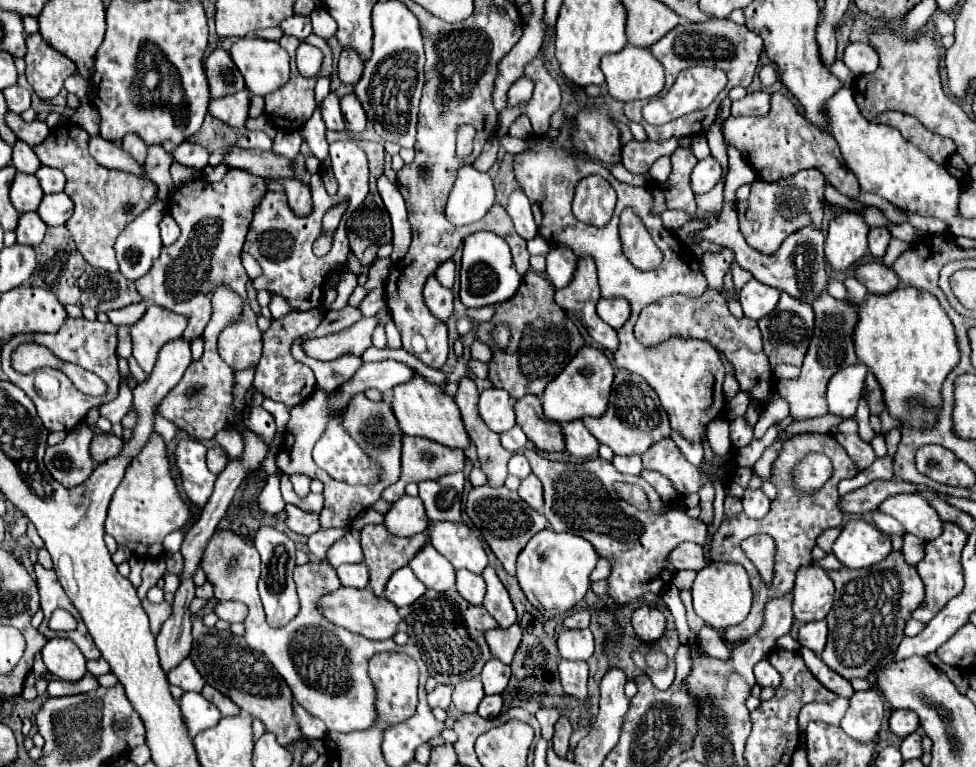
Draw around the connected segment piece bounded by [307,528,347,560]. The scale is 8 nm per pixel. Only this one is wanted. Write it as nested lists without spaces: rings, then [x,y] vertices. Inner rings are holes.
[[[329,528],[329,530],[319,530],[315,532],[313,536],[309,536],[307,540],[307,546],[309,546],[309,552],[319,558],[319,560],[325,560],[327,558],[327,550],[331,548],[331,544],[335,540],[339,540],[341,536],[345,536],[347,530],[335,530],[335,528]]]

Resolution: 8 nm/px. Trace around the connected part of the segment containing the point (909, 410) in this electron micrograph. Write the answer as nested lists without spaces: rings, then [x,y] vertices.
[[[869,262],[857,266],[855,278],[861,284],[865,284],[865,288],[871,294],[867,302],[859,306],[859,324],[855,326],[857,358],[871,368],[877,382],[881,384],[885,410],[893,418],[917,430],[931,430],[931,426],[937,422],[941,412],[939,408],[943,402],[941,396],[943,380],[959,364],[959,346],[955,338],[955,328],[949,316],[945,314],[945,310],[941,308],[939,300],[935,300],[935,296],[931,296],[929,292],[919,292],[917,288],[897,288],[899,286],[897,274],[891,268],[883,266],[881,262]]]

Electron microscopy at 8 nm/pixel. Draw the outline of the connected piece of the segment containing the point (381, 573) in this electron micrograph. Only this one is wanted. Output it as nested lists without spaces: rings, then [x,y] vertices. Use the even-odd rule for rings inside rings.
[[[368,524],[360,532],[360,542],[363,562],[369,566],[369,586],[381,596],[389,576],[401,566],[407,566],[409,560],[413,560],[429,542],[429,536],[427,532],[421,532],[411,538],[399,538],[383,524]]]

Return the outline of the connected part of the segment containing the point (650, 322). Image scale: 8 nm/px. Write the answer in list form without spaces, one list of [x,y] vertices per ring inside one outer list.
[[[709,288],[701,298],[671,296],[649,304],[647,308],[643,308],[635,324],[635,336],[639,336],[639,340],[643,340],[645,344],[659,344],[667,340],[667,336],[707,340],[715,350],[725,354],[725,358],[733,366],[739,388],[749,394],[753,404],[763,404],[765,398],[773,392],[773,372],[763,352],[757,322],[749,318],[735,318],[727,308],[727,300],[721,290]]]

